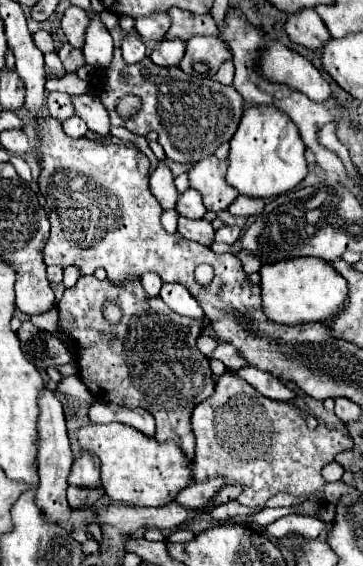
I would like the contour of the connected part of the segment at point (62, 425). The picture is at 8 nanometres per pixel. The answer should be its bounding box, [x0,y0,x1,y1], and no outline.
[36,385,72,523]

